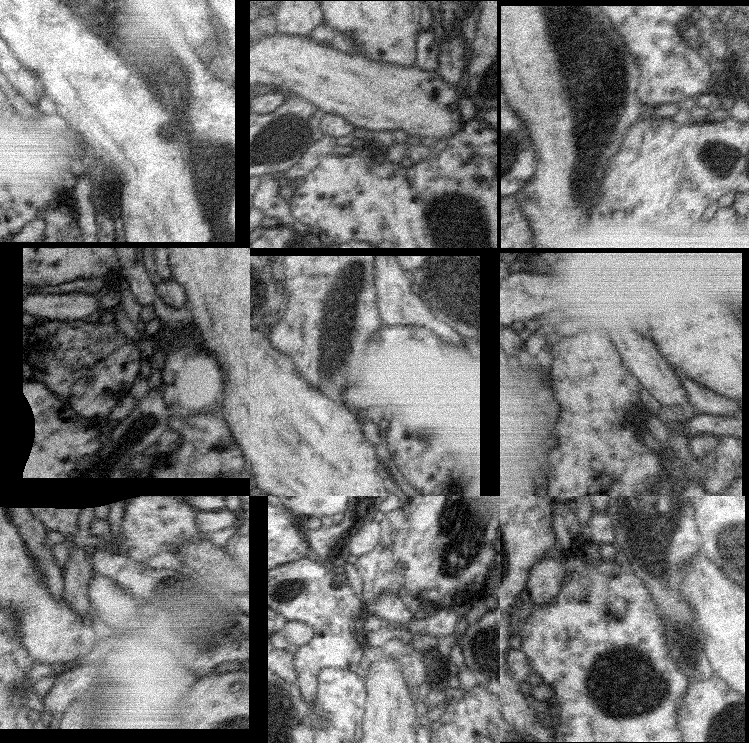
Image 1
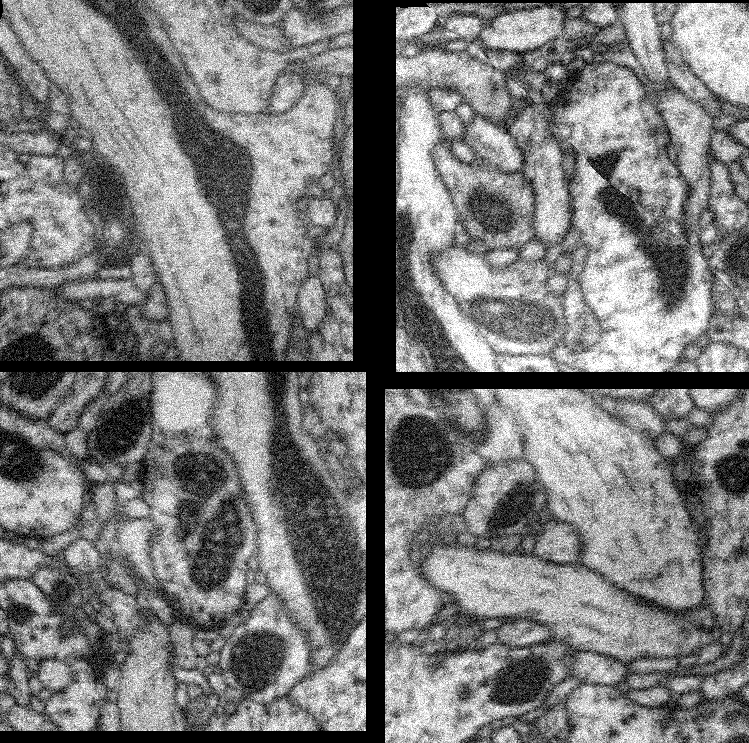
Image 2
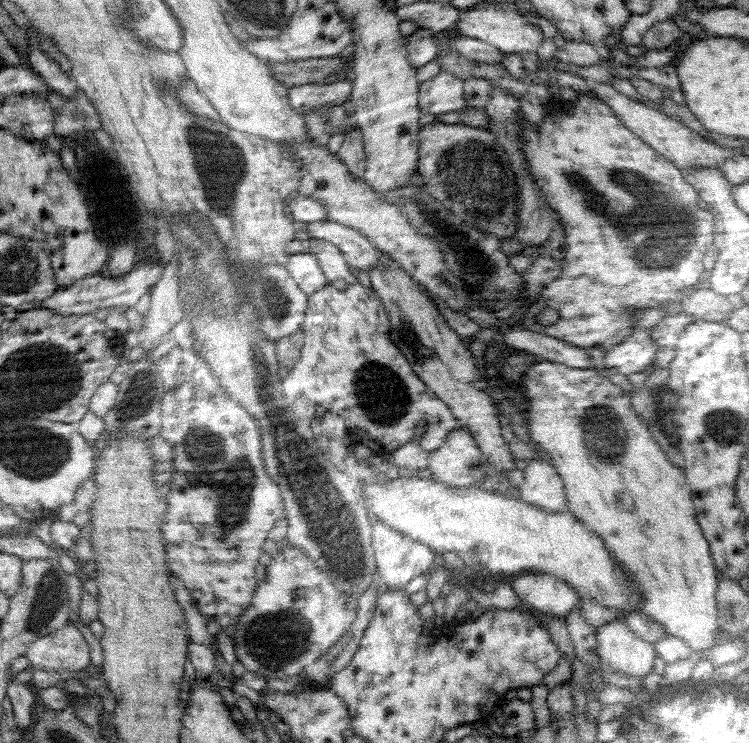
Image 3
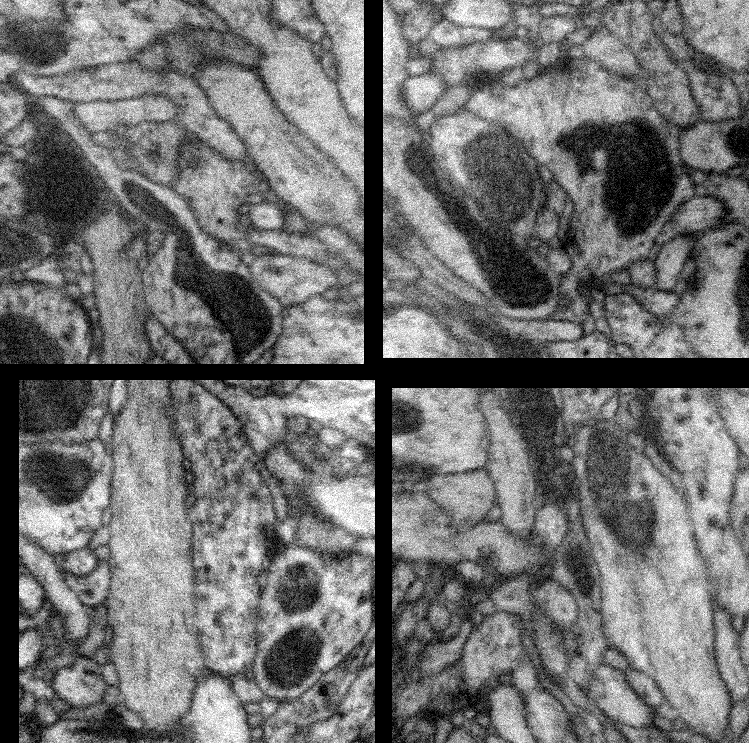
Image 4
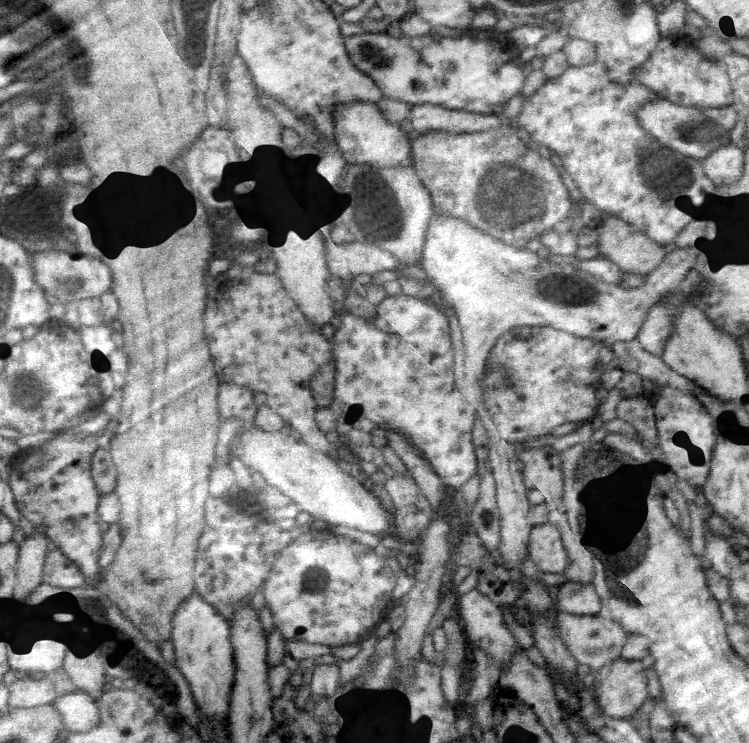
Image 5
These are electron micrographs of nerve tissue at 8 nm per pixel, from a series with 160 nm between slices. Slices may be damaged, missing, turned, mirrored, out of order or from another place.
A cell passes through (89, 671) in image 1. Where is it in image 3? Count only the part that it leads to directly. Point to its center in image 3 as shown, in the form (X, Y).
(305, 209)

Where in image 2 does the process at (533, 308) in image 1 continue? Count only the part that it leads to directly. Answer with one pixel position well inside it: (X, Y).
(525, 32)

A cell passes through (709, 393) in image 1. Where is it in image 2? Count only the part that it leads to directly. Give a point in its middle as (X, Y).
(690, 86)

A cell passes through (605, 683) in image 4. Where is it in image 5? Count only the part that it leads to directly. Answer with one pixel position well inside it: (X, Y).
(621, 689)

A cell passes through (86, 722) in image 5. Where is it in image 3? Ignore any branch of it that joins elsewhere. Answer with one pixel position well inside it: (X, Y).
(67, 651)

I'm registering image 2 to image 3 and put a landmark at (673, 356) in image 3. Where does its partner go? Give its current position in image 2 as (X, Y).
(693, 398)

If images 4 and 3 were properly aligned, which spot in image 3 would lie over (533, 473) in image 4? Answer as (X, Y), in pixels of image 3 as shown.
(514, 446)

